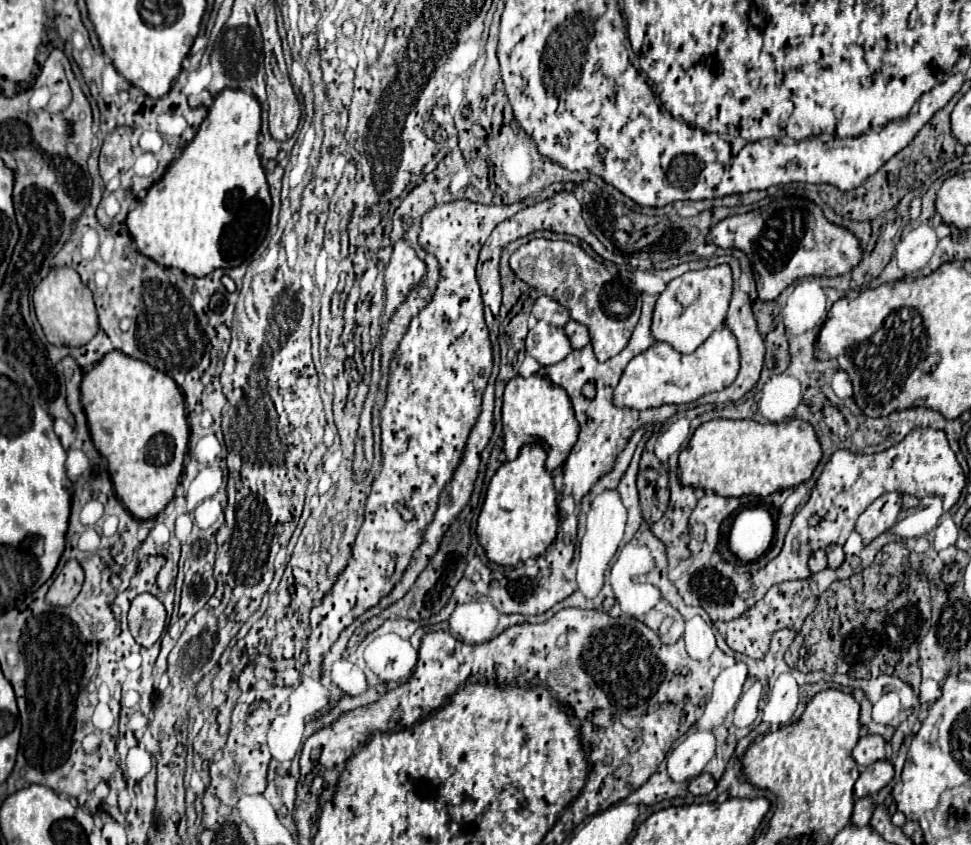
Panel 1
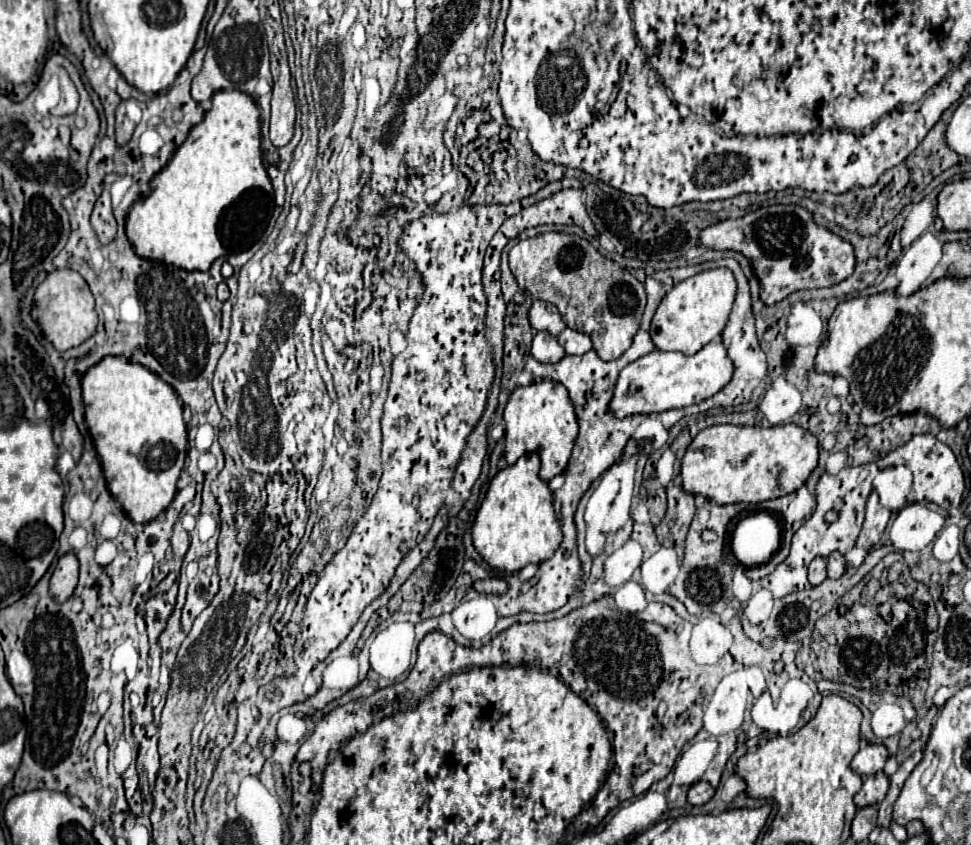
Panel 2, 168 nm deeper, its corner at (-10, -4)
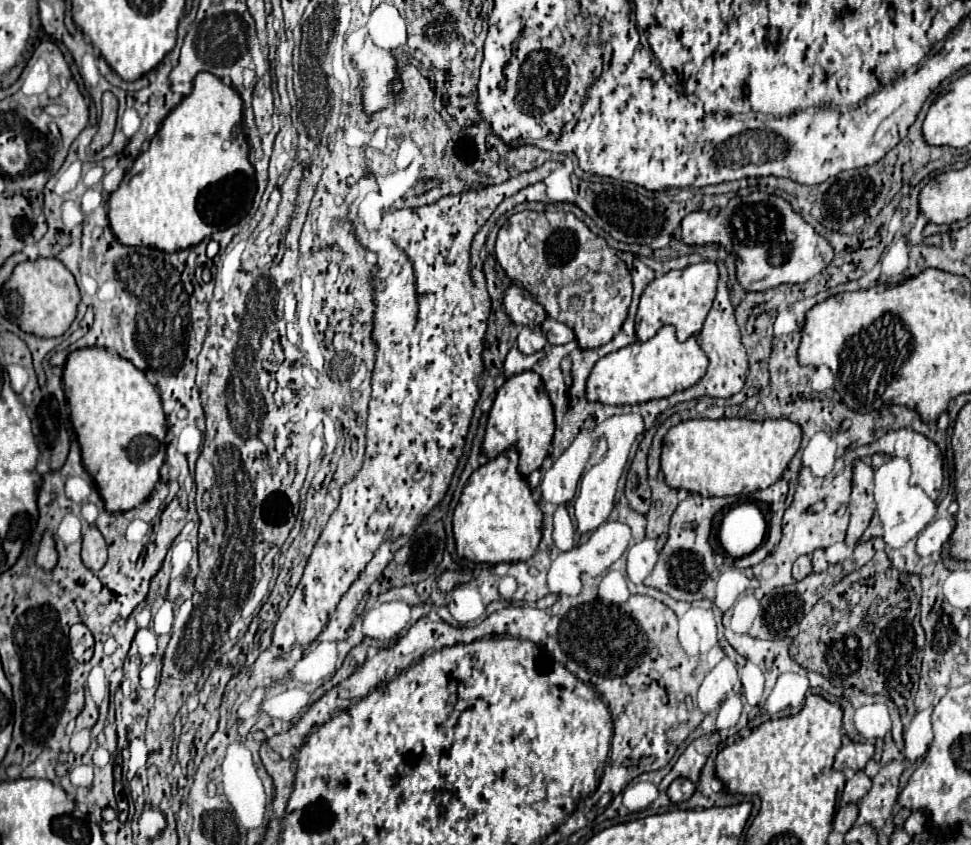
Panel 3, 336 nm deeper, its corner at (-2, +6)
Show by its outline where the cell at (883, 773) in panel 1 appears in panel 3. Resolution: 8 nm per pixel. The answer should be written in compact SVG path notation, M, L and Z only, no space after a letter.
M856 771L852 775L848 775L844 793L842 793L842 801L844 803L858 803L872 787L872 779L864 773L864 771Z

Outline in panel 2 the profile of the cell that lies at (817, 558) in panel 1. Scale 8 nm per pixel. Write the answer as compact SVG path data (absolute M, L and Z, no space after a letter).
M816 557L808 567L808 581L810 585L820 585L826 579L826 561L822 557Z

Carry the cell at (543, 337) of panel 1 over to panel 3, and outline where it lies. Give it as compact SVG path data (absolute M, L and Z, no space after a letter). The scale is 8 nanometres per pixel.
M530 325L530 327L524 327L520 331L516 345L518 345L518 349L522 353L536 353L536 351L540 351L546 345L546 337L544 337L540 327Z

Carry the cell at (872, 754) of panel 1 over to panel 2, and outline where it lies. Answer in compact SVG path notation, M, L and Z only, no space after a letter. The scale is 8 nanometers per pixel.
M864 745L852 759L852 769L862 775L874 775L878 771L882 771L884 763L888 759L888 751L884 745Z

